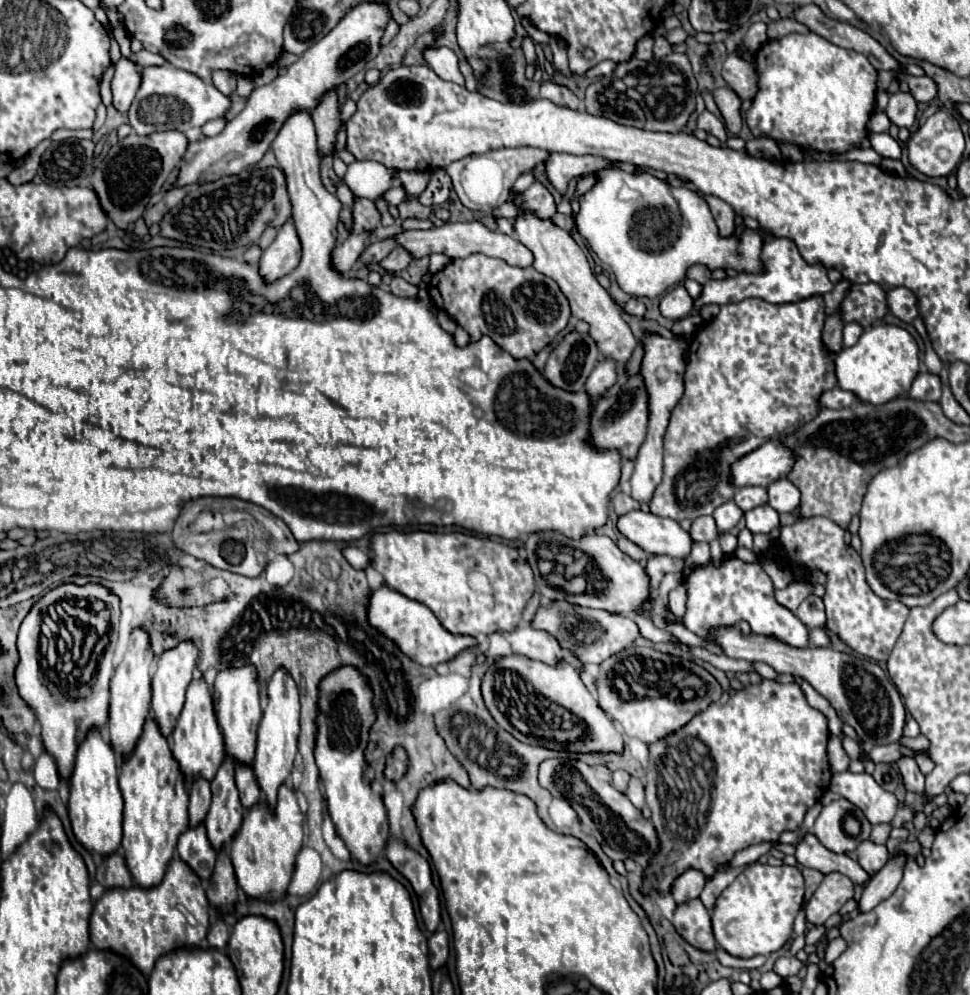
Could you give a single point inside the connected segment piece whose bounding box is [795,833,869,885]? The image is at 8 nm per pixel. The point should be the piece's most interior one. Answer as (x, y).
(809, 853)

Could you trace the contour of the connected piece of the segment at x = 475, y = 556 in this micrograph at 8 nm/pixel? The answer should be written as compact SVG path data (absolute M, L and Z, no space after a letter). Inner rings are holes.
M389 531L389 533L375 533L371 537L371 545L369 545L369 553L371 553L371 561L369 561L369 567L375 569L377 573L383 575L387 587L399 591L401 595L413 599L413 601L419 601L423 605L427 605L435 617L441 621L441 625L451 631L451 633L459 633L459 635L489 635L489 633L497 633L497 631L511 631L515 629L517 625L521 625L521 617L523 617L523 609L529 601L529 597L533 595L535 591L535 581L533 581L533 571L529 567L529 563L517 553L515 547L507 545L507 543L501 543L501 541L495 541L495 539L489 539L489 537L477 537L473 533L463 533L463 531L451 531L451 533L435 533L435 531L411 531L411 533L401 533L401 531ZM477 577L483 579L483 583L477 581Z

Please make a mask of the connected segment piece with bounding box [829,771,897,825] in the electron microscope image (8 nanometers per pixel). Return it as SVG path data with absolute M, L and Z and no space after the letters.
M835 773L831 777L829 789L843 795L853 805L859 805L859 809L867 813L871 825L891 823L897 811L895 795L877 785L875 779L867 773Z

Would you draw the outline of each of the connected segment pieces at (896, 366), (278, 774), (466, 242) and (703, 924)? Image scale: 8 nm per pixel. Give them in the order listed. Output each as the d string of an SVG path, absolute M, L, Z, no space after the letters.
M877 325L867 329L859 341L853 347L843 349L837 357L835 357L835 375L837 375L837 387L849 393L855 393L855 397L863 403L869 405L885 405L887 401L907 395L911 389L911 383L919 371L919 359L917 359L917 343L915 339L901 327L897 325Z
M279 669L275 671L275 675L267 685L267 707L257 731L257 753L253 761L259 789L265 795L265 801L271 801L271 805L275 805L275 793L279 791L279 785L283 785L293 771L293 763L297 757L297 737L299 737L299 691L291 675L285 669Z
M471 221L471 223L445 223L441 227L435 229L425 229L425 231L417 231L417 229L409 229L403 231L395 237L395 245L407 249L411 253L413 259L421 259L425 255L433 255L433 253L443 253L449 259L459 259L459 257L469 257L471 253L483 253L489 257L499 257L503 261L507 261L509 265L515 267L531 267L533 265L533 253L519 243L517 239L503 235L503 233L493 233L487 227L483 227L479 221Z
M699 899L677 907L673 925L675 925L677 933L695 949L715 951L717 943L715 943L713 929L711 929L711 915Z

